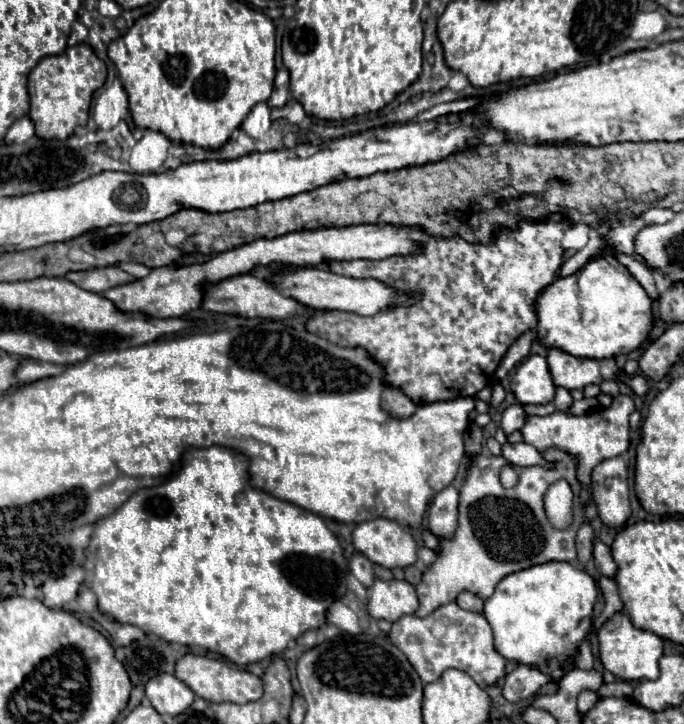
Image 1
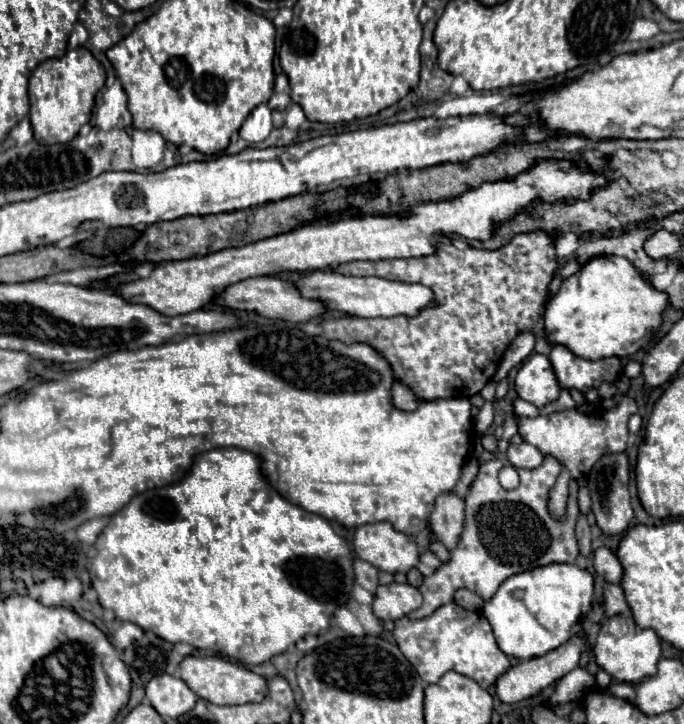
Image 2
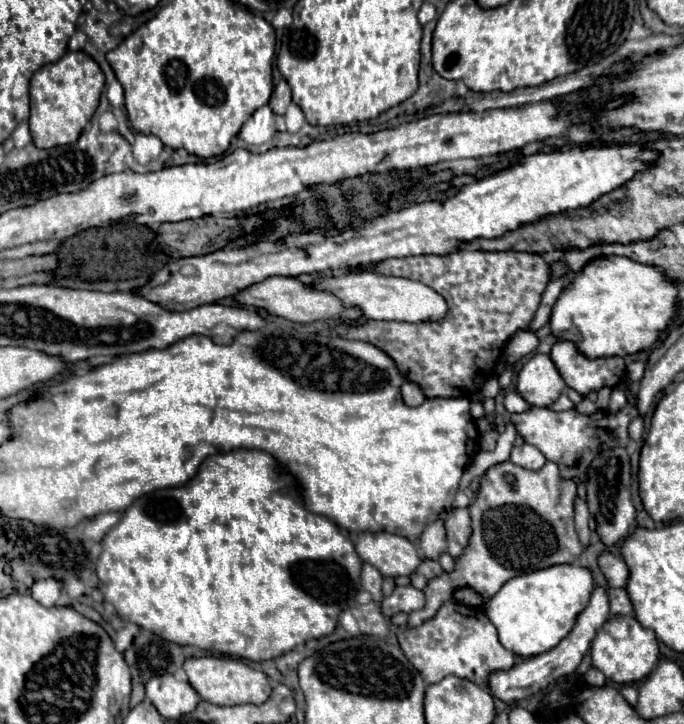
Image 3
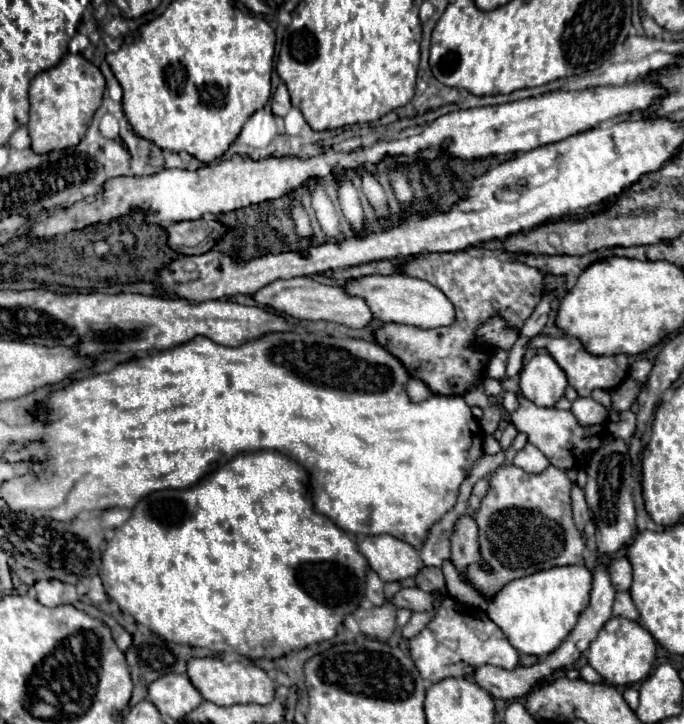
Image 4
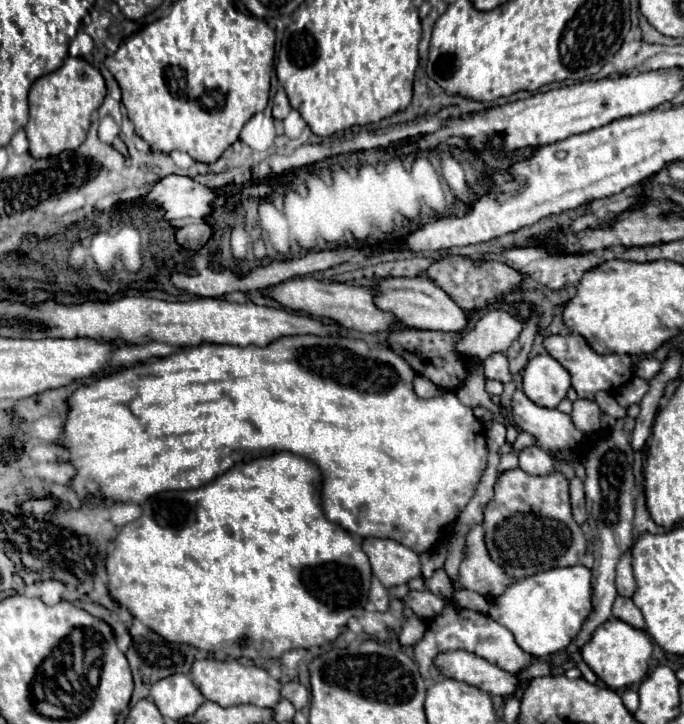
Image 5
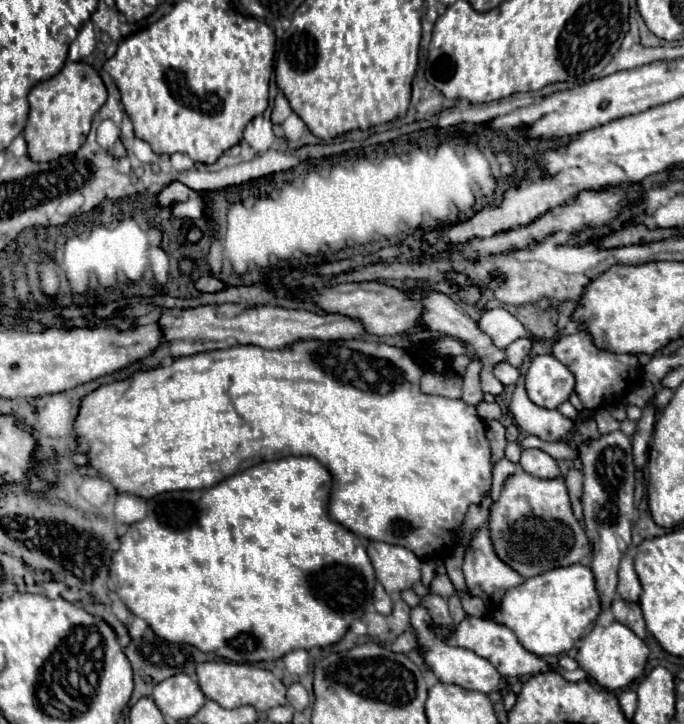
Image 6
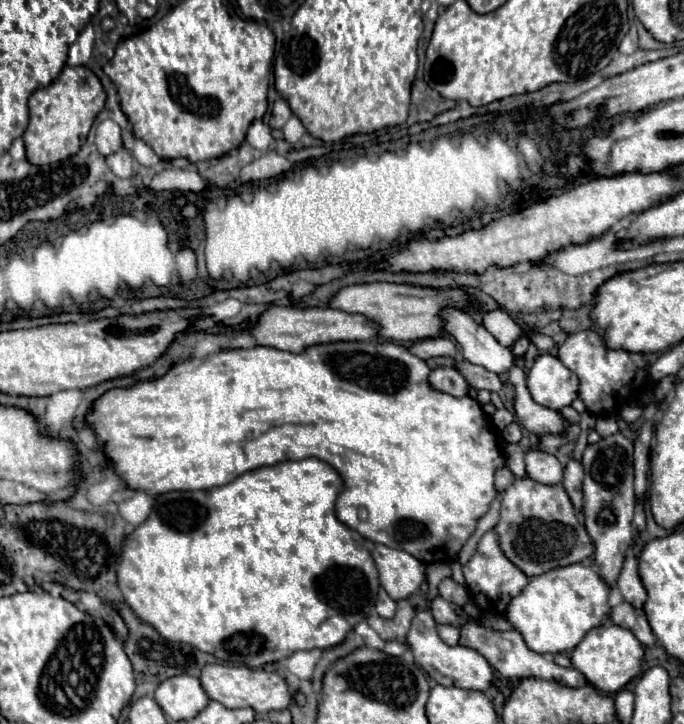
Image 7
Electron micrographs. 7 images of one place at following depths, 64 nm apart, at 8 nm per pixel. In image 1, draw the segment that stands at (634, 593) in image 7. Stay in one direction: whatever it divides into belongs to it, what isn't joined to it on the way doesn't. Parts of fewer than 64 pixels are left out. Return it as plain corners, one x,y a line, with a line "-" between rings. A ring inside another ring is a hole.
596,542
596,546
594,546
594,564
602,576
608,576
608,578
616,576
616,562
610,554
610,548
602,542

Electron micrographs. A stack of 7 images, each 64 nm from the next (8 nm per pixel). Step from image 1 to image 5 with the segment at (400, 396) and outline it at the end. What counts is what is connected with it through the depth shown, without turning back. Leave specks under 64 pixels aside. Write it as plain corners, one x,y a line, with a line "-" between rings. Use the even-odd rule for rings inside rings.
418,376
418,378
414,380
414,392
416,392
420,398
432,398
432,396
442,396
442,394
446,394
448,390
432,384
432,380
428,380
428,378
424,378
424,376

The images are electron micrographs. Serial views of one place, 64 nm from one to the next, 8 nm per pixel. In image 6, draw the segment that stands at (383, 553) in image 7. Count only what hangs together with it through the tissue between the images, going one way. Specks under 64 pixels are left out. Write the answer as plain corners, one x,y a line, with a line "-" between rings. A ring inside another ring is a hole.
370,542
368,556
376,570
376,580
388,594
400,594
420,580
422,562
408,548
386,542

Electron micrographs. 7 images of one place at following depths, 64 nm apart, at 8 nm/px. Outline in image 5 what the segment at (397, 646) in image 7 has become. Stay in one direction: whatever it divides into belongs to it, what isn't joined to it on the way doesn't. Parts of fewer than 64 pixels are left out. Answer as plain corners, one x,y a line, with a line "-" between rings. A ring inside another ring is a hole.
418,616
408,618
404,628
402,628
402,632
400,632
400,638
398,638
400,646
404,646
404,648
406,646
414,646
424,636
424,630
426,630
426,626
424,626
422,618
418,618

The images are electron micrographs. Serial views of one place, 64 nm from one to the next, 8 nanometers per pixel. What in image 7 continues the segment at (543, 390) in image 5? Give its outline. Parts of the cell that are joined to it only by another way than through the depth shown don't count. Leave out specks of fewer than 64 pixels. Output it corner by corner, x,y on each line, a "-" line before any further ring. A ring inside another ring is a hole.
552,354
536,358
526,378
526,386
532,398
550,410
570,406
574,398
578,398
578,376

